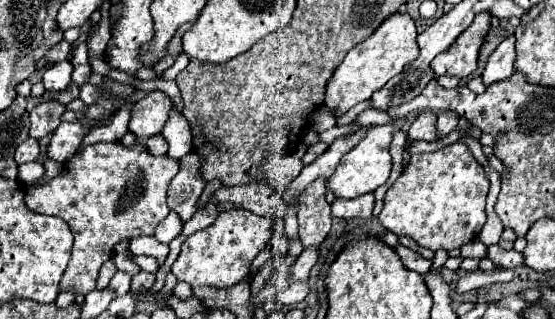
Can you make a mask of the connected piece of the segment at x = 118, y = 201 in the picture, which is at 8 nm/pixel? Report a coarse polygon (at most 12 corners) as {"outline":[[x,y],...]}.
{"outline":[[143,143],[85,147],[35,213],[69,223],[59,291],[87,295],[123,239],[169,215],[179,159]]}

